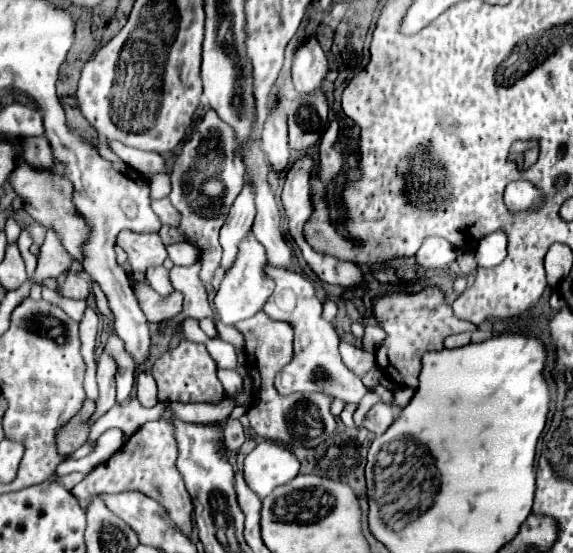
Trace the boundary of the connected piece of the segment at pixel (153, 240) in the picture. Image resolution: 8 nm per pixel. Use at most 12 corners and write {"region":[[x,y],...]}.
{"region":[[122,230],[116,244],[128,254],[132,276],[142,282],[156,258],[166,258],[158,234]]}

